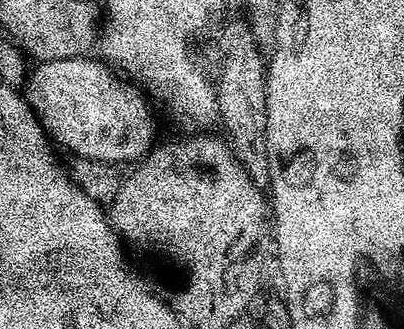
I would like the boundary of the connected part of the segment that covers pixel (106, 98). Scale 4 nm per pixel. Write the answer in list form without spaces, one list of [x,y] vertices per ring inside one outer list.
[[[84,55],[38,62],[26,78],[25,96],[44,134],[56,146],[64,145],[69,154],[89,160],[135,163],[151,152],[157,138],[155,117],[134,88],[108,62]]]

